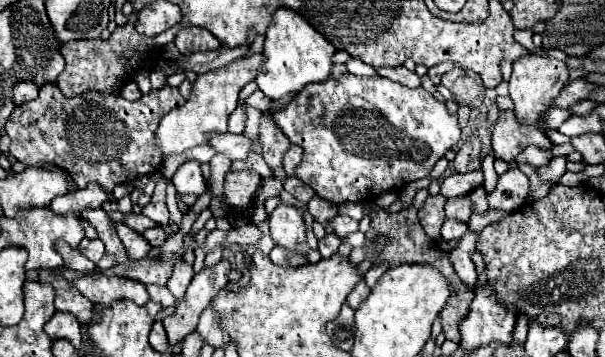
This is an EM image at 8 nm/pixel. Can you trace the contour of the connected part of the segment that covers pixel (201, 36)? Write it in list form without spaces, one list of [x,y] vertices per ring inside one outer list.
[[[186,28],[180,30],[174,44],[180,52],[202,52],[202,50],[218,50],[220,42],[202,28]]]

